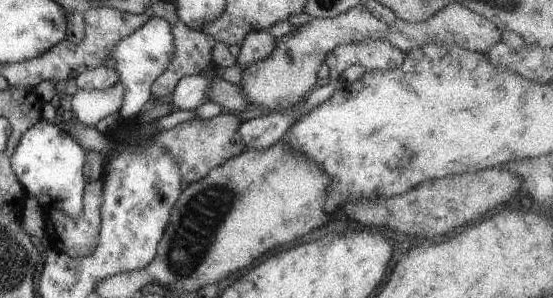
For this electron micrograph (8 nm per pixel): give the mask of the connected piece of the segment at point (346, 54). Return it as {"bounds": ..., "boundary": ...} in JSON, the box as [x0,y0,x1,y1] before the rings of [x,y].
{"bounds":[324,41,404,80],"boundary":[[[359,41],[352,42],[349,44],[344,44],[341,46],[336,46],[332,51],[329,51],[326,54],[324,59],[325,64],[329,68],[329,80],[338,80],[339,75],[351,65],[359,65],[365,70],[373,69],[373,70],[393,70],[397,69],[399,65],[403,62],[404,54],[397,49],[397,47],[393,47],[393,45],[389,45],[387,41]]]}

